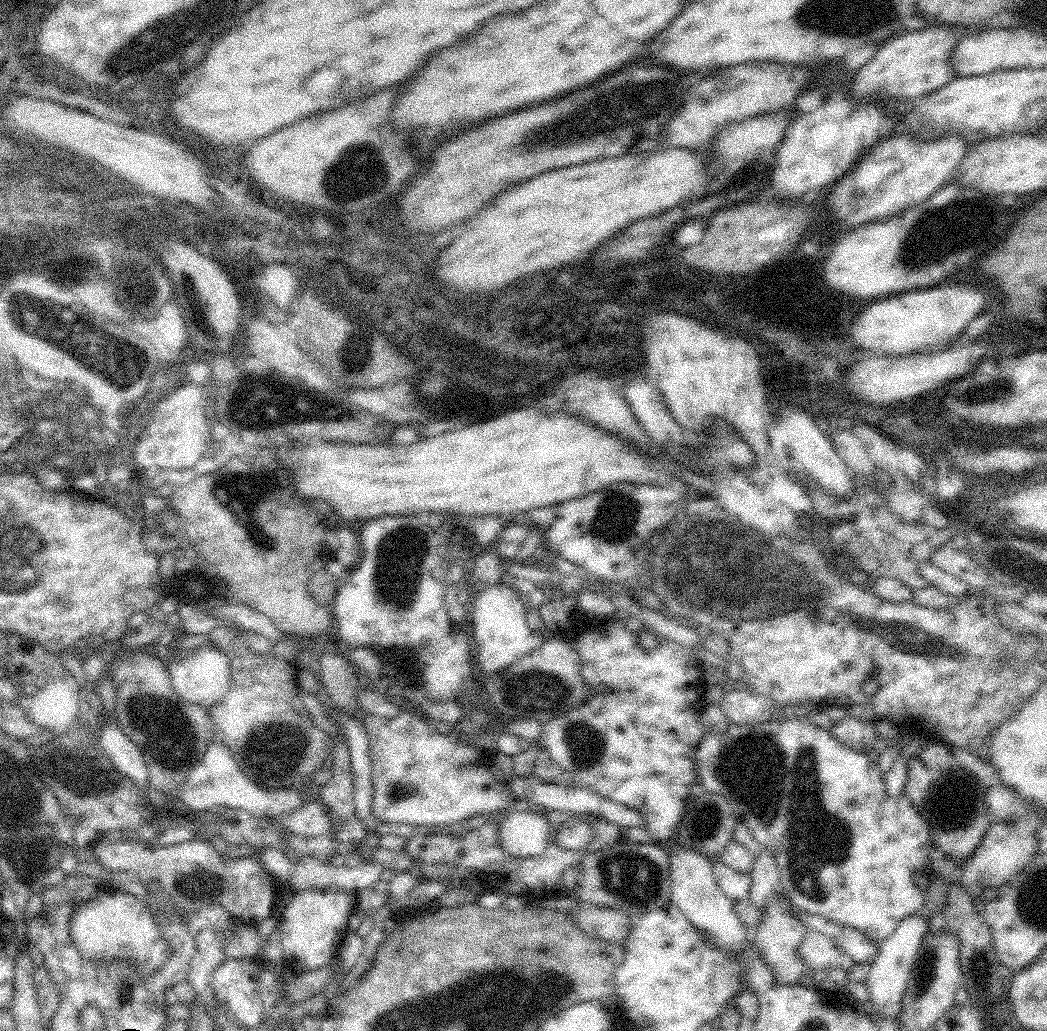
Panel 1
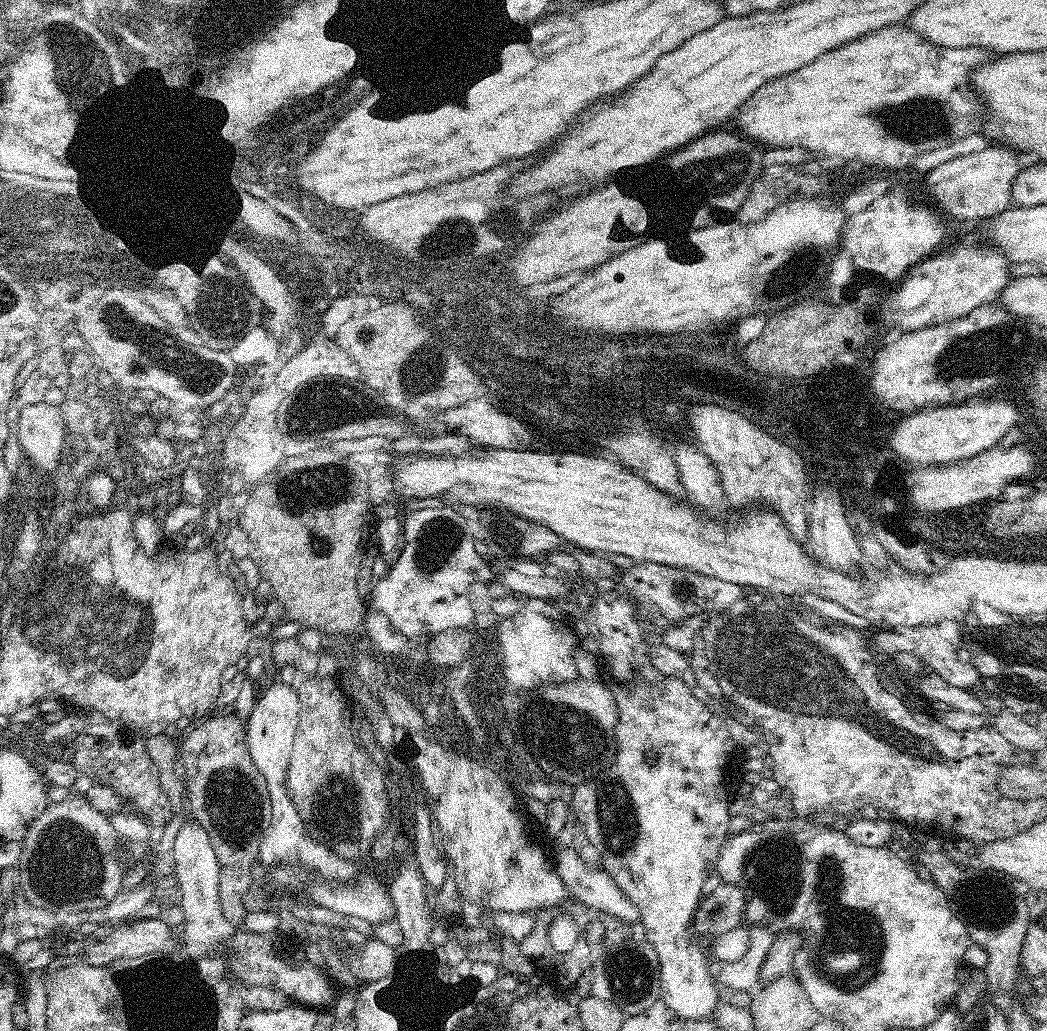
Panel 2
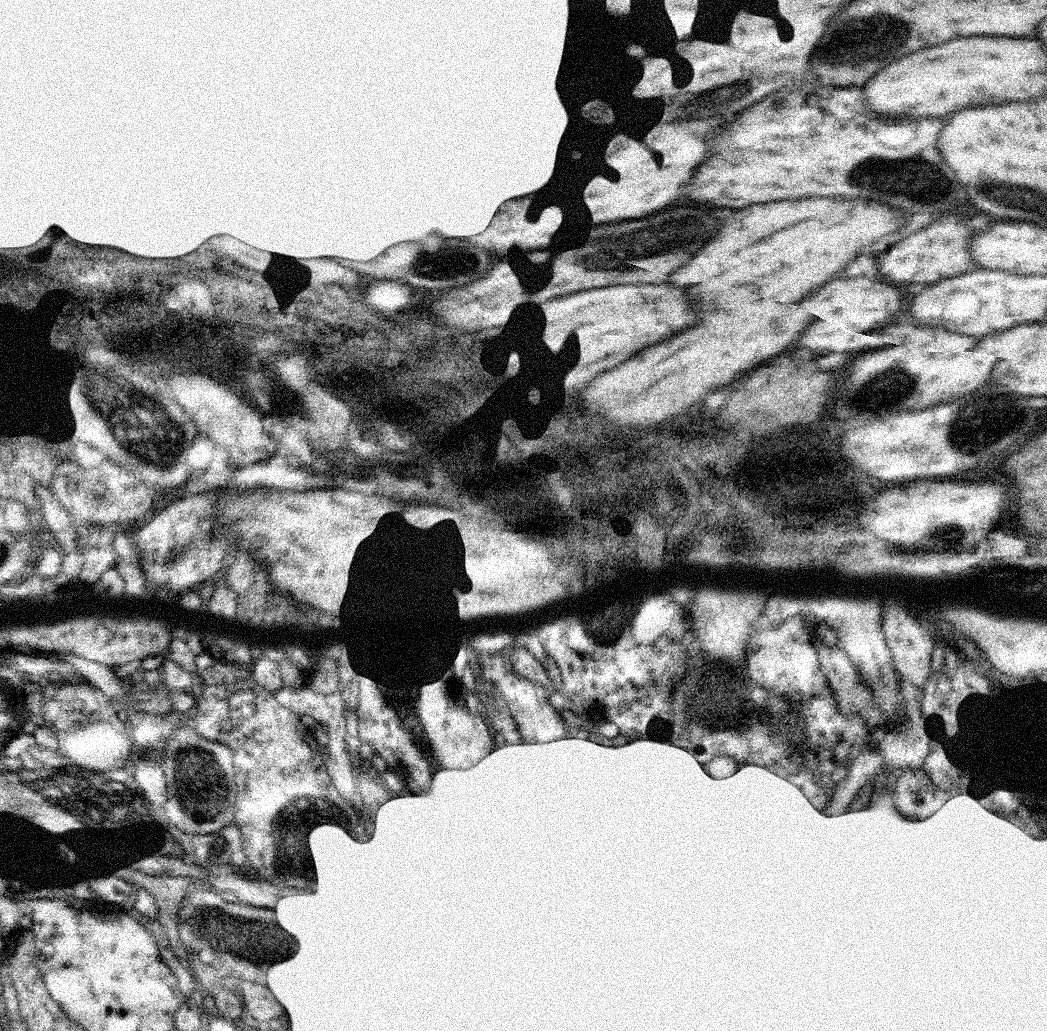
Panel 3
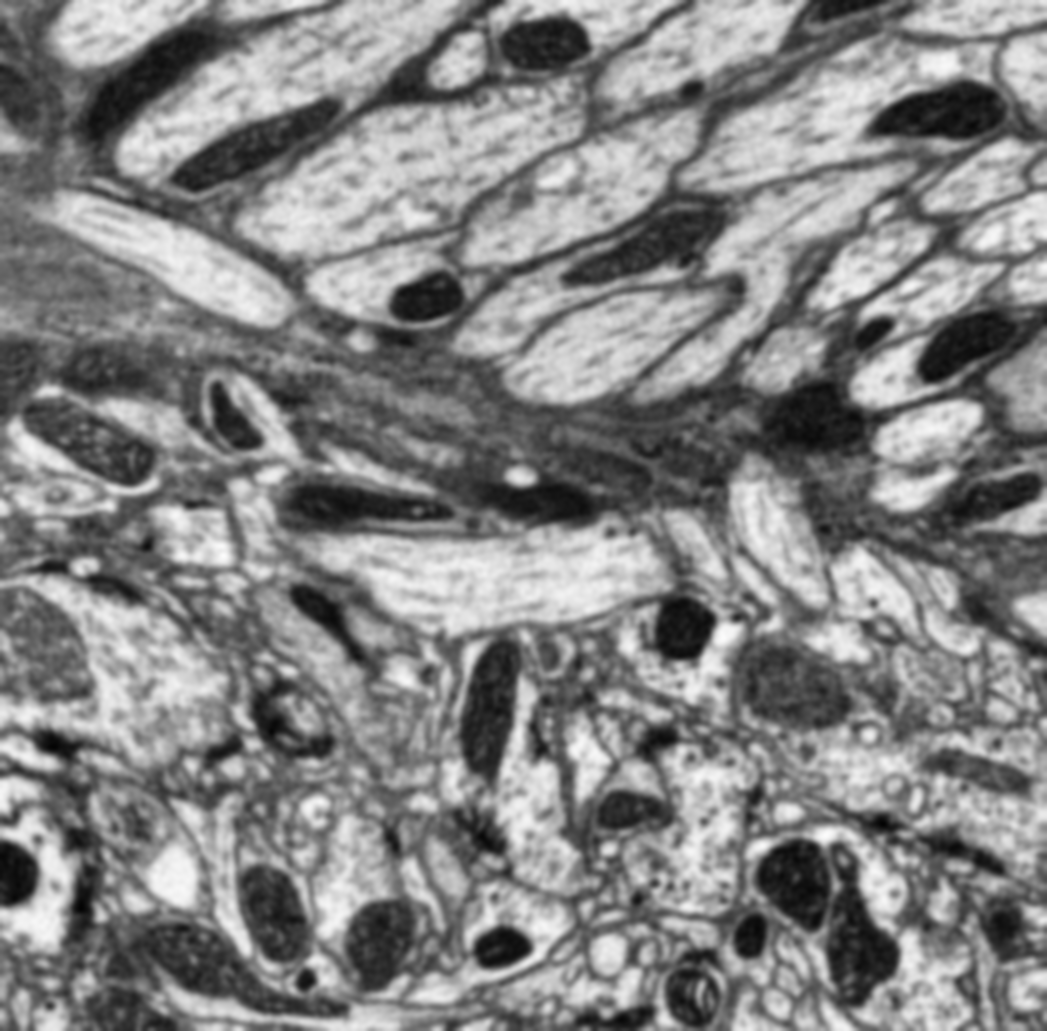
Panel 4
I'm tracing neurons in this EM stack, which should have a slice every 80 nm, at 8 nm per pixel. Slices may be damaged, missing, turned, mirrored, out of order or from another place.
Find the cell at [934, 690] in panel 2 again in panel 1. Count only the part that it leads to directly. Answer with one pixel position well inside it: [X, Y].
[950, 585]

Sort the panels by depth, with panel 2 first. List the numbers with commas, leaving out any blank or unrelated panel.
2, 1, 4, 3

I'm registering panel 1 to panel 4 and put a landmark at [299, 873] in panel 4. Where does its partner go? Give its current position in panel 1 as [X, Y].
[190, 696]

